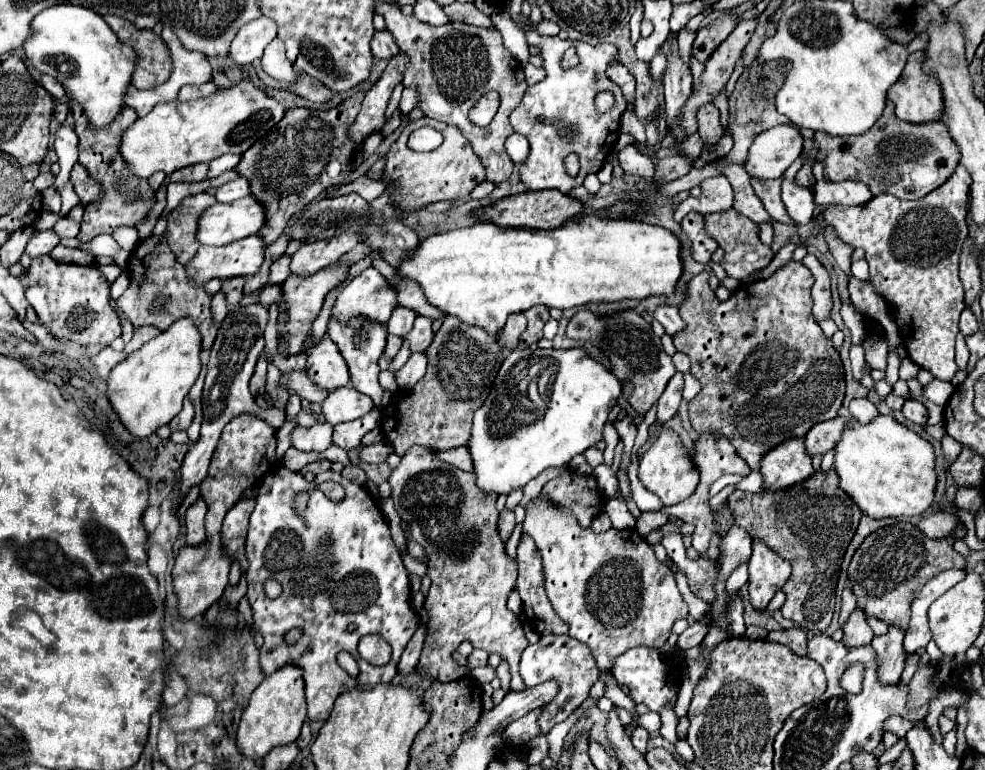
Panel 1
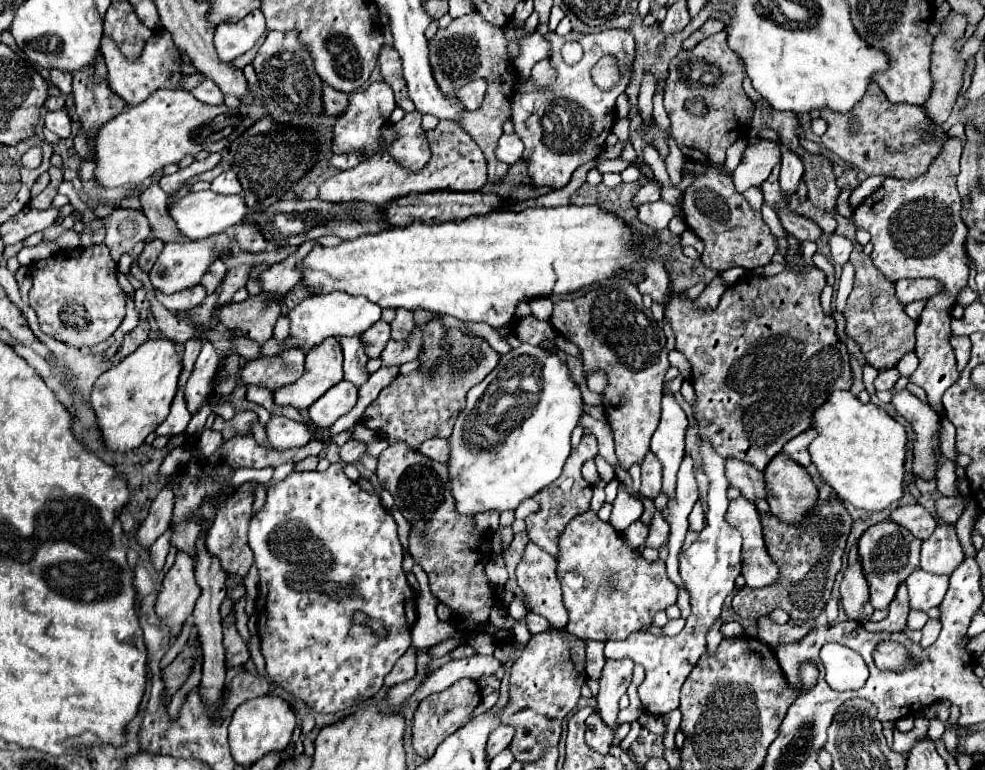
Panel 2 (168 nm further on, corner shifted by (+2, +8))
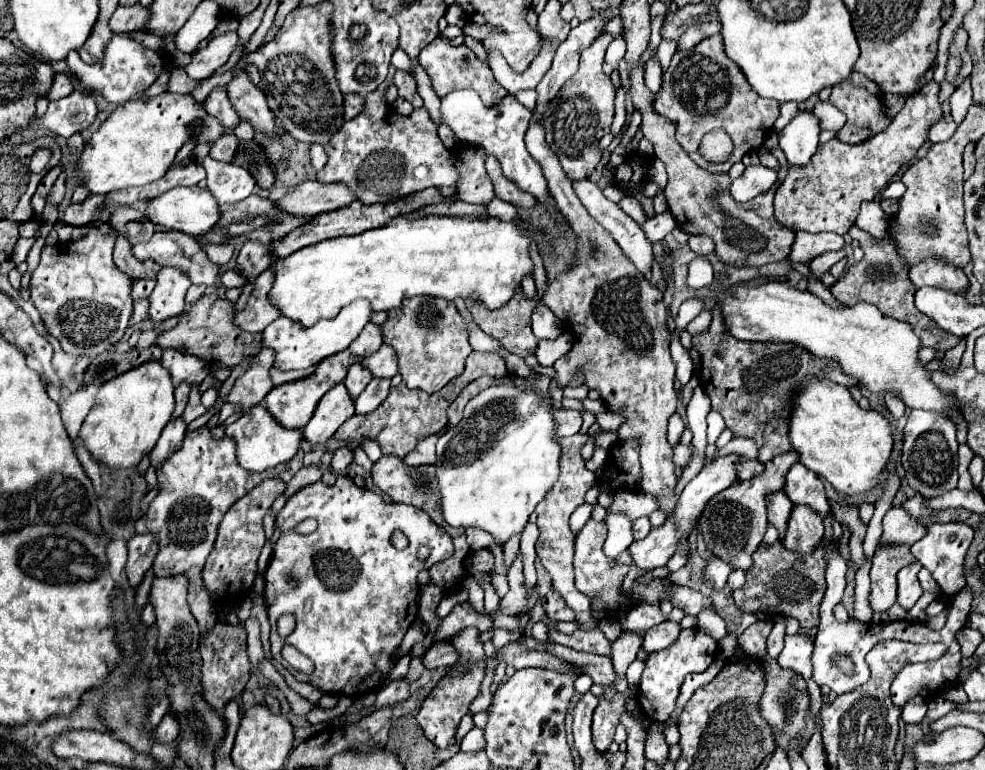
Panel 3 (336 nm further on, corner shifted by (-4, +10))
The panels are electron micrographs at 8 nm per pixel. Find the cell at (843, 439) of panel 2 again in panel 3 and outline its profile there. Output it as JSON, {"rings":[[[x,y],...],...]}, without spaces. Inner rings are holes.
{"rings":[[[813,379],[799,387],[789,435],[791,445],[801,453],[801,463],[827,479],[843,497],[857,497],[875,489],[893,451],[893,433],[885,413],[861,409],[845,385],[827,379]]]}

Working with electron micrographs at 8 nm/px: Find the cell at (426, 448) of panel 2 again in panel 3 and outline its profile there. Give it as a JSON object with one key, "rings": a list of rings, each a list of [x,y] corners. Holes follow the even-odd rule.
{"rings":[[[431,435],[431,437],[419,441],[417,449],[403,457],[403,463],[407,463],[407,465],[431,465],[431,463],[435,463],[435,459],[437,459],[437,455],[435,455],[437,439],[439,439],[437,435]]]}

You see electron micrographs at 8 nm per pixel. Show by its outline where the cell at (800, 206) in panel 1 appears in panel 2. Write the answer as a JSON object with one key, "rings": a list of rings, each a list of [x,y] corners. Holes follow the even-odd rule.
{"rings":[[[781,145],[781,177],[779,177],[781,189],[785,193],[797,191],[801,177],[803,177],[803,161],[791,149]]]}

